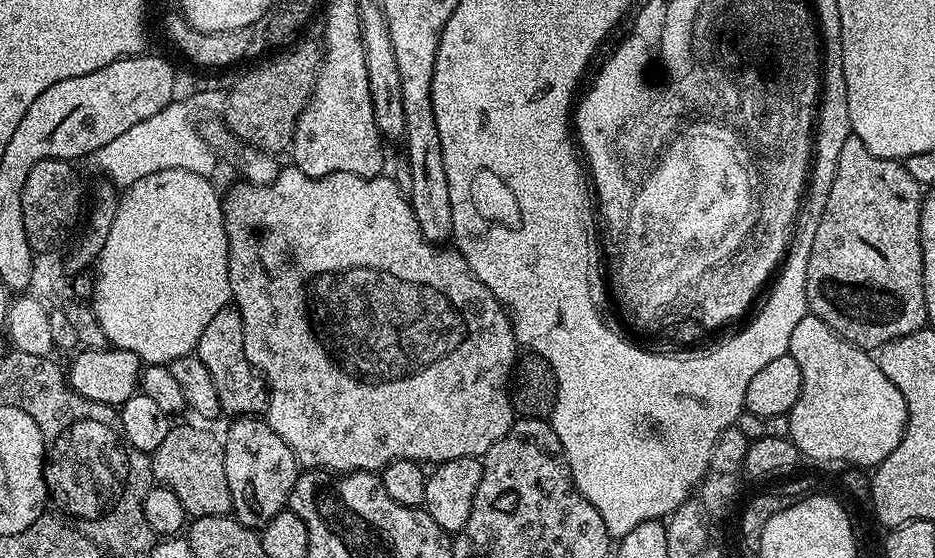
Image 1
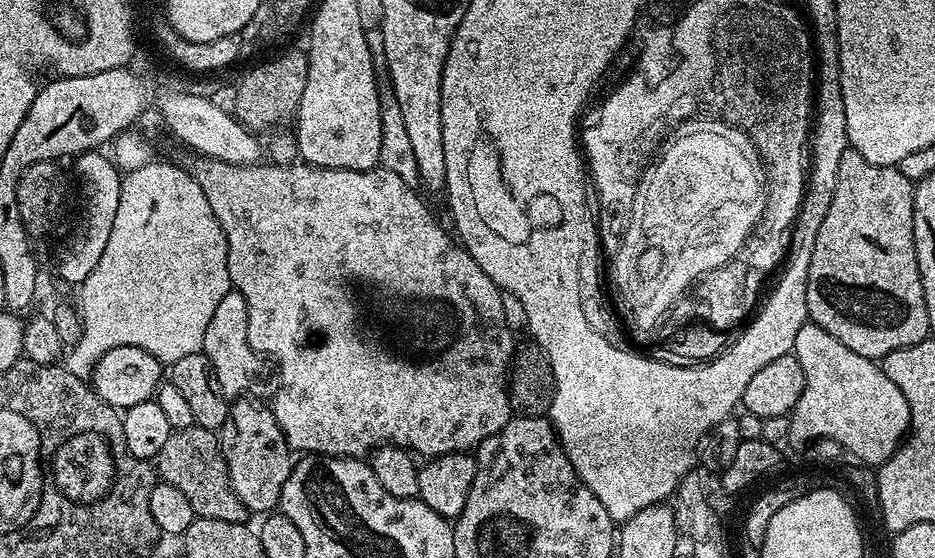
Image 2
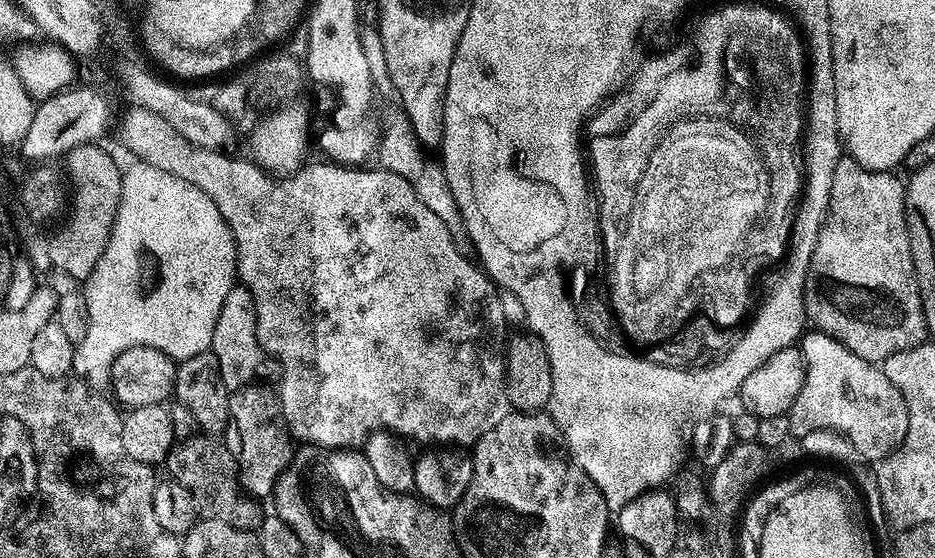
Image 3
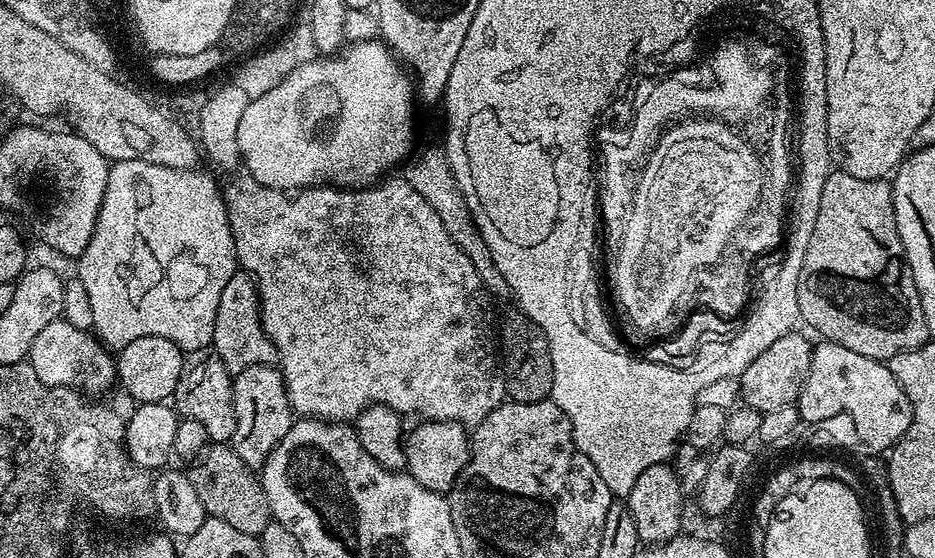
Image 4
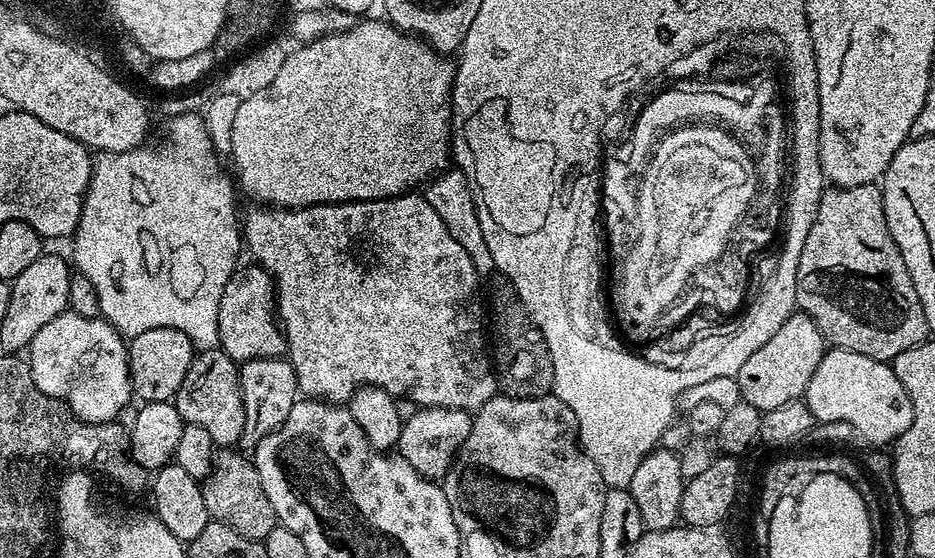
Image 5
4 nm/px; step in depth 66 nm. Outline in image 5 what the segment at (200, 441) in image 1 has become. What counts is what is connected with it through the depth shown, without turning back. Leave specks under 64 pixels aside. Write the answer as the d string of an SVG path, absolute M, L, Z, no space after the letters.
M220 448L212 458L212 473L202 482L206 510L212 520L230 526L230 530L238 530L242 538L263 542L270 530L278 527L274 514L274 506L270 506L270 498L266 498L266 490L262 490L262 478L258 478L258 470L251 459L243 456L243 451L232 448Z

